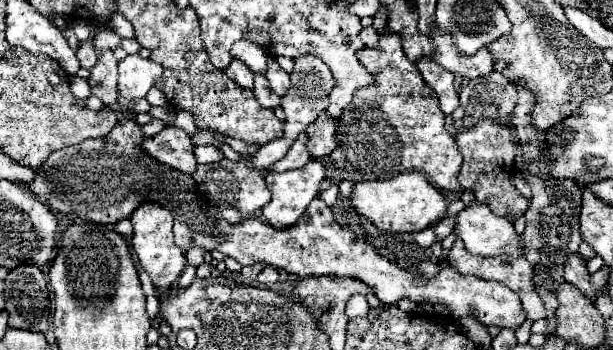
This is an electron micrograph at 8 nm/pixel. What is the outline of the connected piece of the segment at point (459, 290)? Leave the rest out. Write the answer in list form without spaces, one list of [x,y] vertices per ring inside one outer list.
[[[134,119],[118,121],[114,129],[102,139],[88,139],[86,143],[50,153],[48,159],[36,169],[36,177],[26,183],[26,187],[36,195],[36,199],[48,205],[50,211],[68,219],[88,219],[96,223],[118,223],[120,219],[128,219],[144,201],[158,203],[172,211],[176,219],[173,226],[174,239],[182,251],[192,247],[202,247],[206,251],[216,249],[228,257],[234,257],[240,265],[252,265],[260,261],[298,277],[354,277],[368,283],[368,287],[374,289],[376,297],[382,303],[394,305],[404,297],[414,303],[440,303],[450,307],[454,319],[474,309],[478,321],[484,325],[518,329],[526,319],[518,295],[502,283],[460,275],[458,271],[452,271],[448,263],[438,263],[440,273],[430,281],[400,269],[398,265],[378,255],[378,251],[364,237],[354,235],[350,229],[342,229],[334,221],[330,207],[318,197],[308,205],[304,219],[300,219],[300,223],[296,223],[292,229],[276,231],[260,219],[244,219],[242,223],[232,225],[222,219],[216,207],[210,207],[202,201],[192,175],[180,173],[152,159],[140,147],[142,141],[144,133]]]

